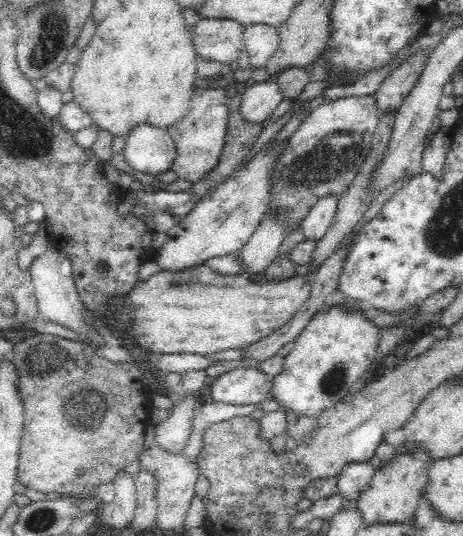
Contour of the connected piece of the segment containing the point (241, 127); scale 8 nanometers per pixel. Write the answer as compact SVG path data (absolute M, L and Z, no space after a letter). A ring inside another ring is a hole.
M240 110L228 113L227 133L223 151L213 171L209 171L203 179L193 183L188 189L190 199L197 199L207 195L208 191L214 190L219 184L228 178L241 165L241 162L257 141L257 137L263 129L263 124L249 123Z

